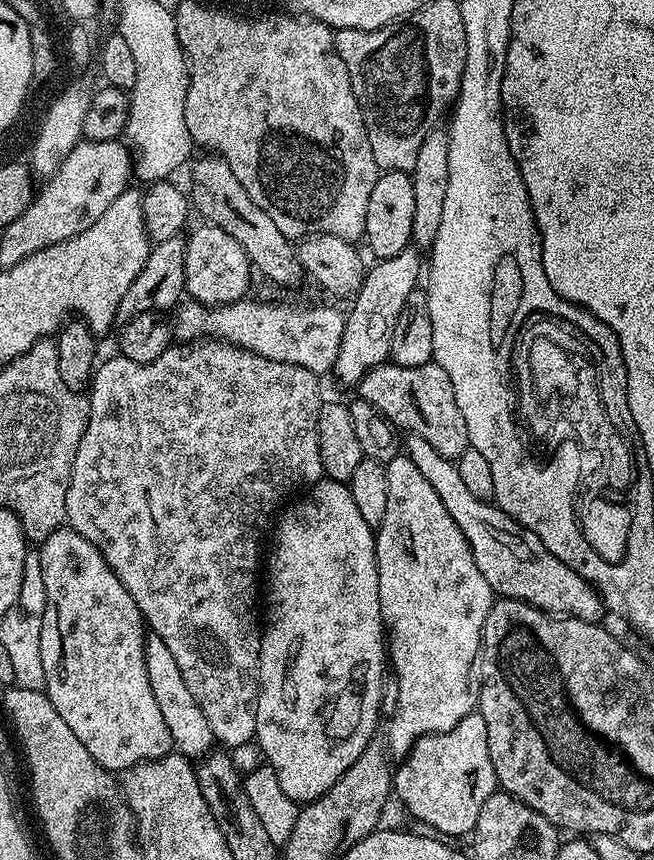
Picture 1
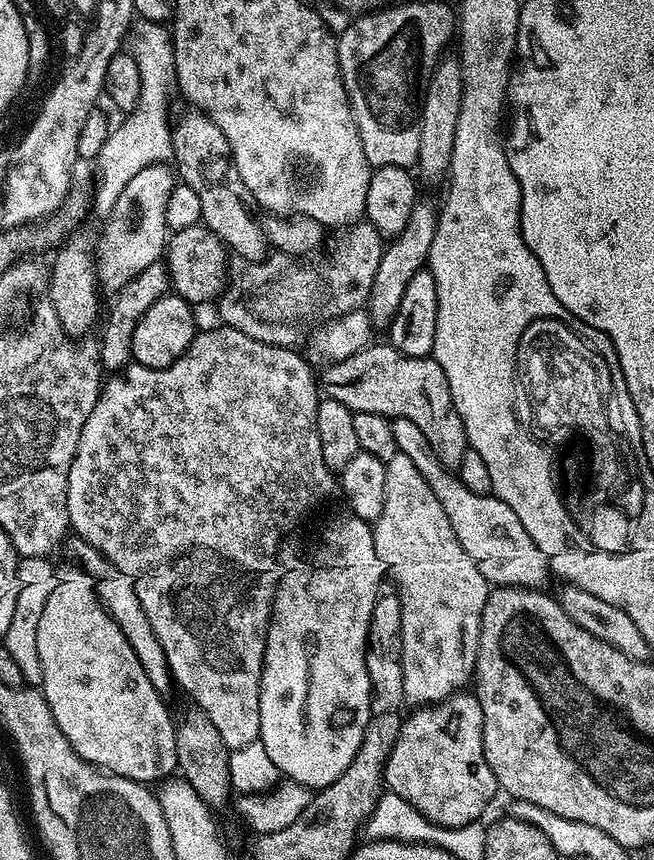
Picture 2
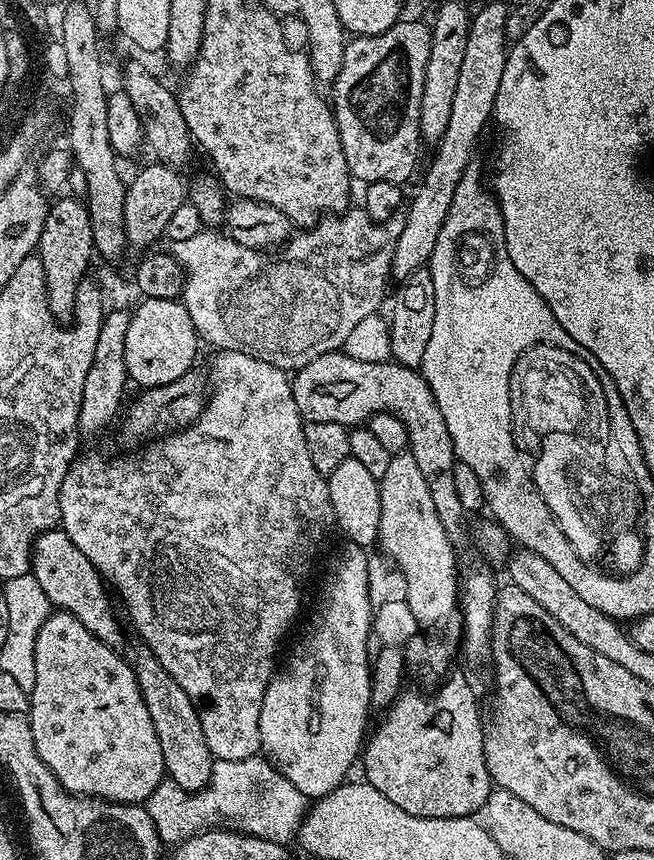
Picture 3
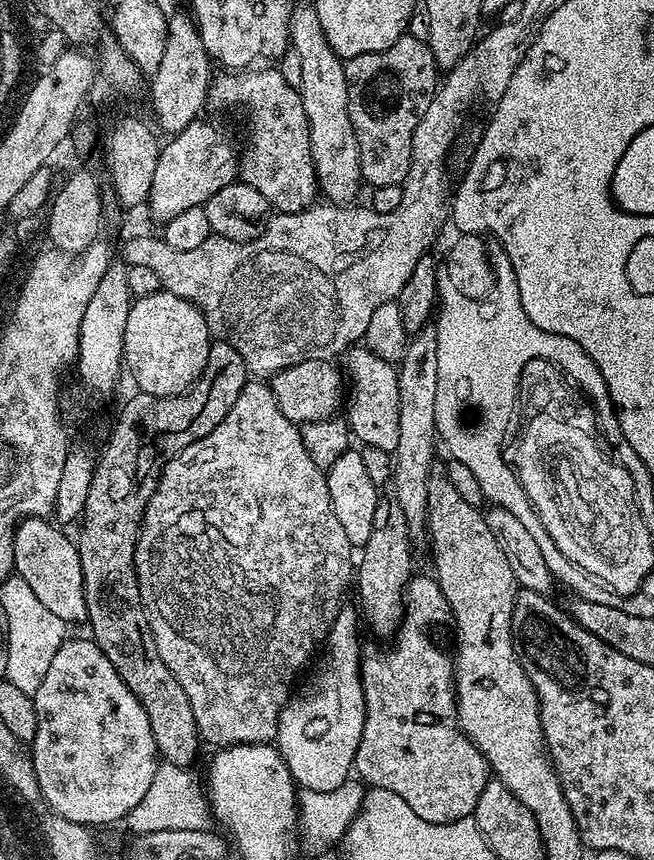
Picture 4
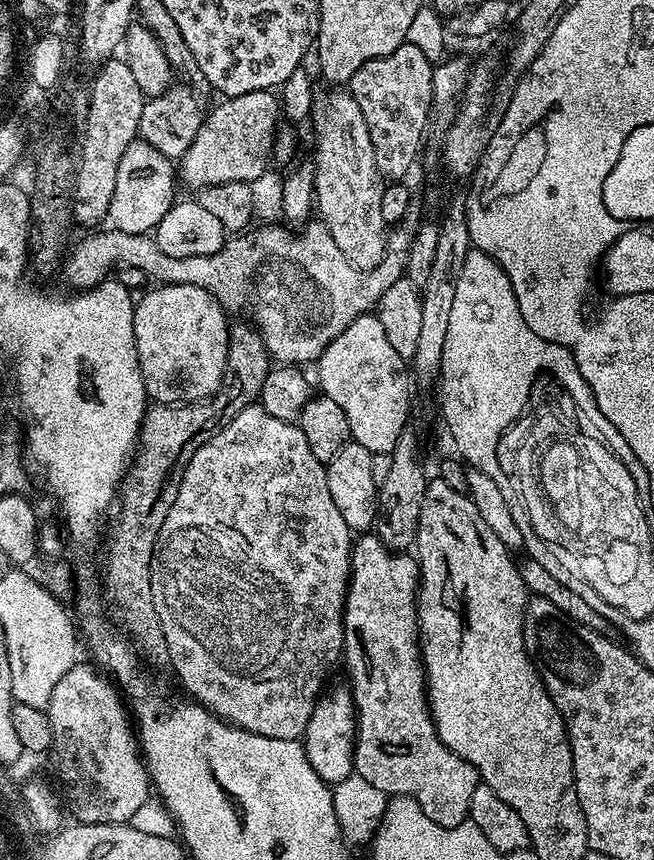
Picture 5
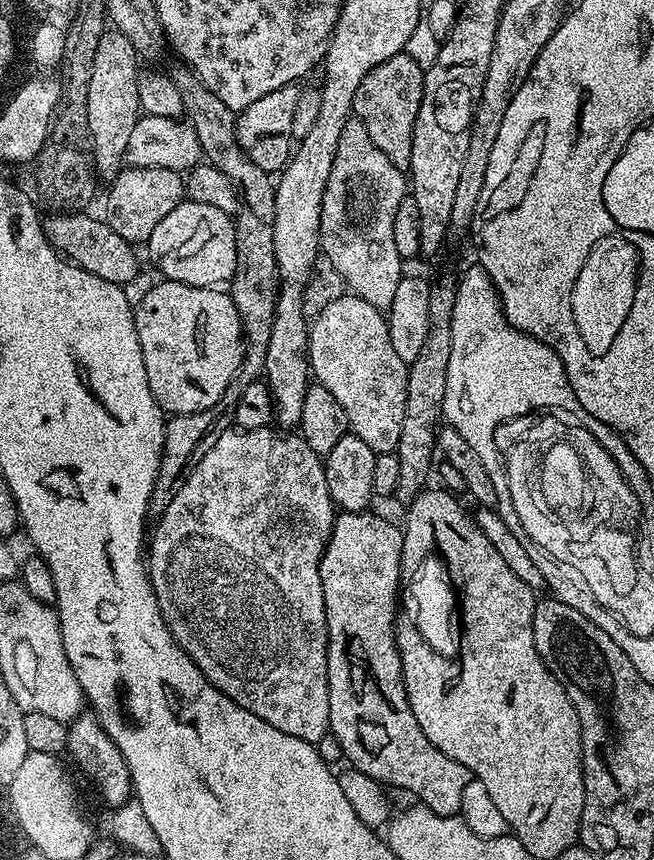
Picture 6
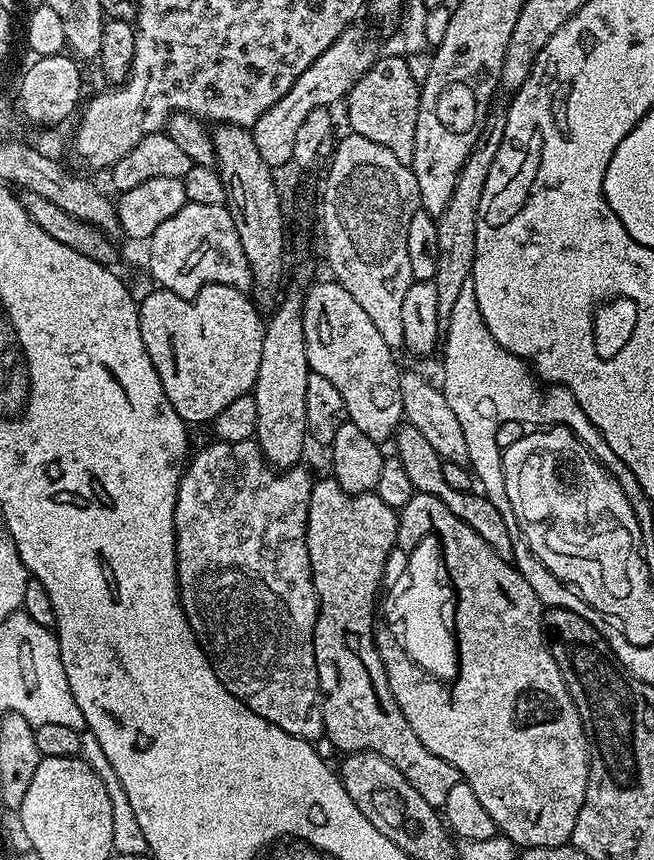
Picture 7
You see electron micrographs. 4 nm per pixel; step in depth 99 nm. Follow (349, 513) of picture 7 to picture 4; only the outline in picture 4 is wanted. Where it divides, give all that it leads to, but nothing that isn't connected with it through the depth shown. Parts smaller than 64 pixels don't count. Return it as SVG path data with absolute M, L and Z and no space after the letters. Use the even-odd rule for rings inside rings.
M413 575L406 591L406 611L403 624L391 641L392 648L385 652L363 653L360 661L360 681L364 687L364 725L362 742L358 742L354 772L365 785L390 790L431 824L452 824L456 820L469 819L477 806L485 799L484 787L490 780L486 758L477 750L476 744L460 729L456 716L456 686L454 683L454 660L451 655L436 649L428 637L431 620L448 620L450 609L448 597L440 589L435 575Z

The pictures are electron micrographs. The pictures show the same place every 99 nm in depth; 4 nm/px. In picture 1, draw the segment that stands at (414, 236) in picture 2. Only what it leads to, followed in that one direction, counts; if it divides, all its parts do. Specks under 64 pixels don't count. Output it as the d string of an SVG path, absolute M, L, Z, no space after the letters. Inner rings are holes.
M408 247L389 260L376 260L365 271L362 286L351 301L352 309L345 315L345 330L341 345L338 346L337 360L333 362L331 371L344 384L359 385L360 380L374 366L385 363L392 351L392 335L394 322L400 313L400 307L410 298L410 294L418 286L422 276L422 260L419 260L417 249Z

